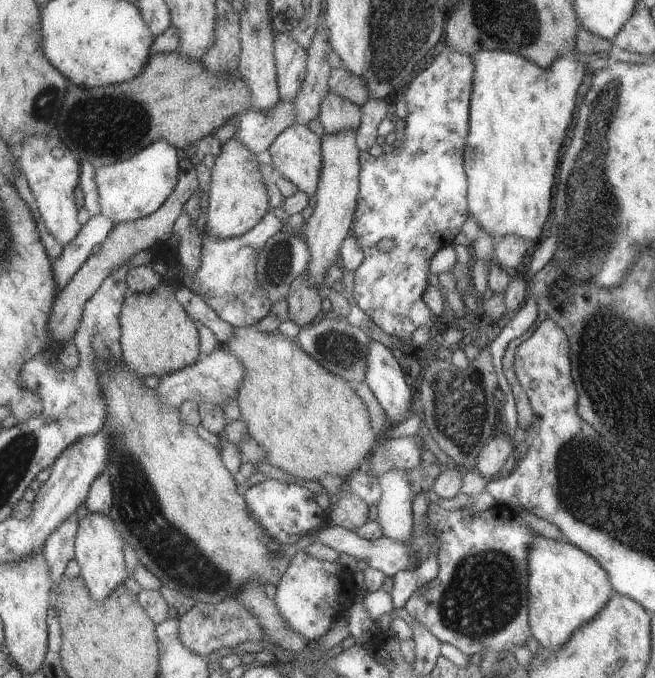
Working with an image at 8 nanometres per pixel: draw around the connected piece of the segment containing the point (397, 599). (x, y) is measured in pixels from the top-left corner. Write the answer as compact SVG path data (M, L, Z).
M432 552L415 570L400 570L394 575L394 586L390 592L394 609L405 606L416 590L438 575L439 565L436 552Z

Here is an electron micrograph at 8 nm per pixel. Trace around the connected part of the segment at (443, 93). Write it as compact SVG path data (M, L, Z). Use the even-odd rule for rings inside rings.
M444 47L430 67L410 79L403 88L401 97L407 102L408 116L404 119L406 126L402 148L394 149L390 154L383 153L379 157L373 157L368 151L361 151L359 156L359 194L352 237L358 240L364 252L364 260L355 270L352 294L356 304L375 326L392 337L399 337L400 342L405 344L420 326L432 328L436 324L438 317L430 312L423 299L424 292L429 287L432 256L443 246L452 244L464 222L472 218L468 210L468 178L462 158L469 131L472 76L472 55ZM382 238L392 238L394 248L380 252L378 242Z

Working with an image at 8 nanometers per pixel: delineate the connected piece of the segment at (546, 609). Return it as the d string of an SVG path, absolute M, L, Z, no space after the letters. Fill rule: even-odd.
M536 534L528 550L528 618L532 634L548 652L564 646L572 634L600 614L614 593L606 570L570 542Z

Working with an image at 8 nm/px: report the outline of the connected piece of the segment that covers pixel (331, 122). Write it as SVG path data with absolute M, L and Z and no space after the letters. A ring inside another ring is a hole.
M328 90L328 96L320 104L320 124L325 134L334 134L342 130L357 130L362 122L362 107L340 94Z

